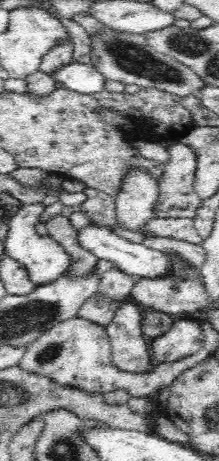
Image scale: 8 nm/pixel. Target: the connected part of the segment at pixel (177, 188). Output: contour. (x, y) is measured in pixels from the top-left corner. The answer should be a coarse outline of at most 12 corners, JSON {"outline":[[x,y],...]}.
{"outline":[[179,140],[159,182],[155,218],[192,218],[198,155]]}

